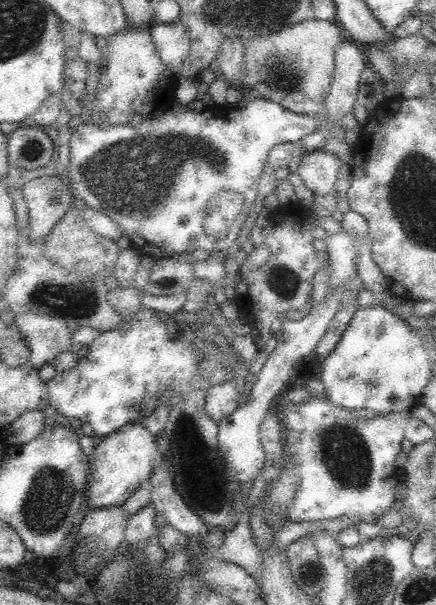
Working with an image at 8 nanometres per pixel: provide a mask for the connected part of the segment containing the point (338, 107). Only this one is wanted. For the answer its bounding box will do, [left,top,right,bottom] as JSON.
[325,42,368,122]

